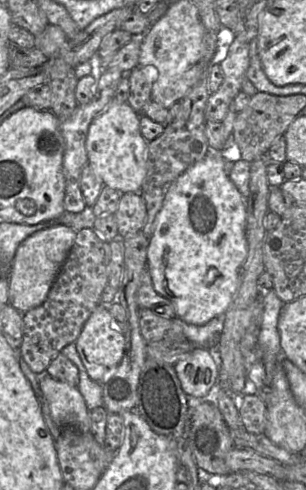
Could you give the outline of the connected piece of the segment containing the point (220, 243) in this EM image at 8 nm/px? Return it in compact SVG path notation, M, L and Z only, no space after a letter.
M209 148L203 159L170 186L153 223L147 269L154 290L171 301L177 318L203 325L225 314L237 292L240 269L247 258L246 220L246 202L225 172L221 150Z

